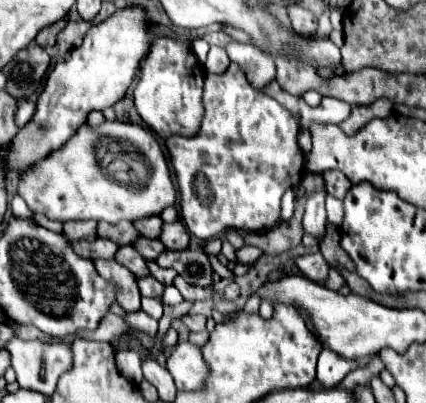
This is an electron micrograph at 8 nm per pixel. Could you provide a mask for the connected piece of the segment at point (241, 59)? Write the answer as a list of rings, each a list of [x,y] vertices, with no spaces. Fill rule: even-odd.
[[[230,41],[226,45],[226,53],[228,53],[230,61],[240,65],[248,83],[254,89],[262,91],[270,81],[276,79],[274,59],[268,59],[268,55],[260,55],[260,51],[256,51],[256,47],[252,47],[248,43]]]

